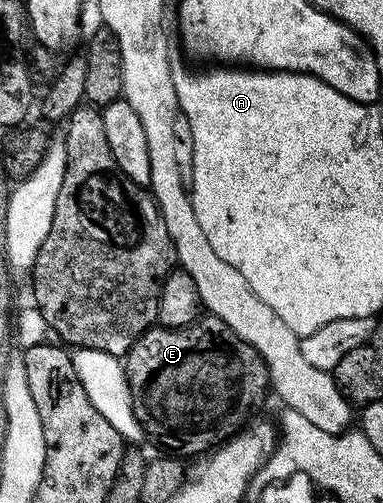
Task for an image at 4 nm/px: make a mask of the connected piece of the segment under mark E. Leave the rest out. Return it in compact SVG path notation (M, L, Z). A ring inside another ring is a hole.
M208 314L202 315L200 319L192 324L188 324L186 328L163 328L154 326L148 328L140 338L133 343L131 350L126 352L123 357L125 366L125 376L129 379L129 389L131 390L131 398L133 399L133 409L137 415L137 421L141 423L141 431L146 437L154 436L159 443L165 448L170 448L170 453L181 454L177 452L201 452L208 453L210 450L216 449L225 443L226 440L237 435L246 427L249 415L252 414L253 408L257 408L265 400L265 392L270 391L269 387L269 371L263 362L263 358L255 351L250 344L243 342L218 316Z

